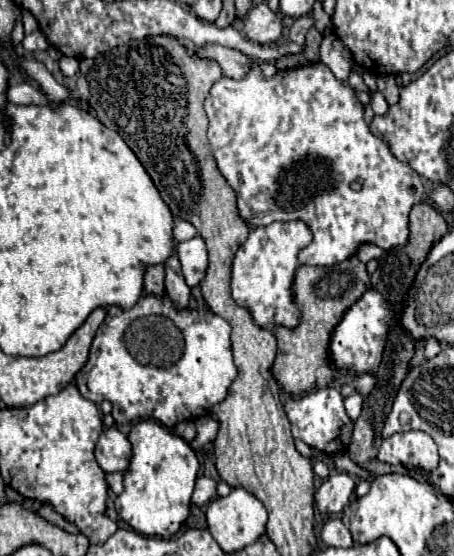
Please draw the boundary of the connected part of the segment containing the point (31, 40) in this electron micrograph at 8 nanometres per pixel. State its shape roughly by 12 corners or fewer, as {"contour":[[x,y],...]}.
{"contour":[[41,30],[23,38],[23,46],[29,52],[43,52],[49,42]]}

